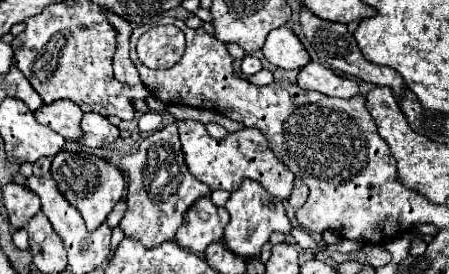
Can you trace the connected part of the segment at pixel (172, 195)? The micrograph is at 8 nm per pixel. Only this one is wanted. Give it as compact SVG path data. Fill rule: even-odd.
M176 122L158 132L152 132L148 138L140 142L136 150L128 150L128 152L82 148L82 144L78 142L66 142L62 150L98 154L104 160L110 160L110 164L118 166L120 172L124 172L130 180L134 178L134 188L128 188L128 196L126 196L128 210L120 220L120 228L128 238L138 240L146 248L156 248L166 240L174 240L176 230L182 226L182 214L186 214L186 208L190 208L194 200L200 200L202 196L212 192L186 168Z

